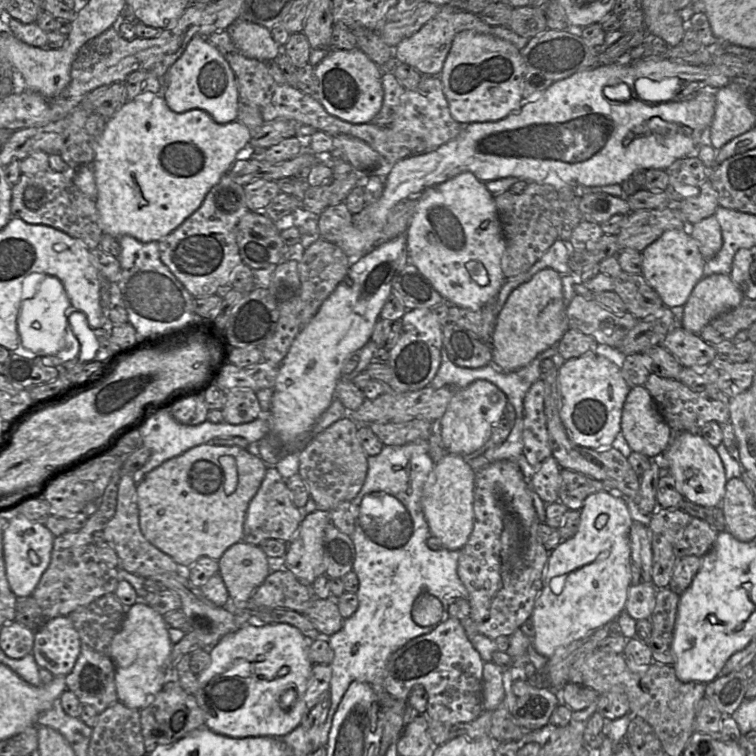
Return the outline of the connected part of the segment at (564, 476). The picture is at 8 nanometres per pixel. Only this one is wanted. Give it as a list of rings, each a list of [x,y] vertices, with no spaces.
[[[561,469],[558,497],[569,510],[580,510],[587,496],[596,492],[610,492],[608,487],[601,481],[597,481],[580,473]]]

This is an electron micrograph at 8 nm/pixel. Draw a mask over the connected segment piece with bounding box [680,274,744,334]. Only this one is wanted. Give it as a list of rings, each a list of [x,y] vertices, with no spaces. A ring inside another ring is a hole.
[[[730,274],[703,277],[683,306],[680,325],[690,333],[699,334],[713,319],[736,308],[743,299]]]

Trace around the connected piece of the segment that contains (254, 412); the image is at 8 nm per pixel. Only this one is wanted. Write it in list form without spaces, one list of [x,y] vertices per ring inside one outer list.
[[[231,389],[226,391],[226,401],[222,408],[224,422],[243,424],[262,415],[260,403],[251,389]]]

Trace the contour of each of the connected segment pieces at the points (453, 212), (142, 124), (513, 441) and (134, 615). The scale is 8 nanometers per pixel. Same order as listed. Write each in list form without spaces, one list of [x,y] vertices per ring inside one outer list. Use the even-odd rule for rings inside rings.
[[[463,172],[419,195],[406,231],[406,242],[409,263],[418,268],[447,303],[481,310],[485,304],[496,300],[506,280],[501,267],[505,238],[493,194],[471,172]]]
[[[163,95],[127,101],[106,120],[92,161],[97,188],[95,203],[102,233],[117,239],[128,235],[142,243],[158,242],[201,206],[210,189],[245,152],[251,137],[250,129],[239,120],[219,124],[202,109],[174,112]]]
[[[523,409],[517,410],[515,413],[518,414],[517,420],[513,423],[505,442],[490,447],[478,457],[467,459],[474,471],[499,460],[510,460],[519,466],[524,478],[527,481],[530,480],[535,469],[528,463],[523,453]]]
[[[138,600],[127,608],[120,629],[110,644],[110,657],[115,666],[118,701],[134,710],[147,707],[166,683],[165,663],[172,652],[164,616]]]

